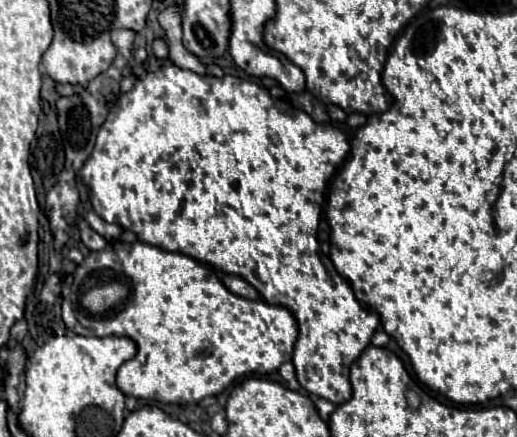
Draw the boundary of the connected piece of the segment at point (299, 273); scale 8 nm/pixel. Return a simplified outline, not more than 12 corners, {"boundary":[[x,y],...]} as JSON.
{"boundary":[[160,67],[80,177],[104,221],[290,309],[334,405],[380,317],[316,231],[350,143]]}

